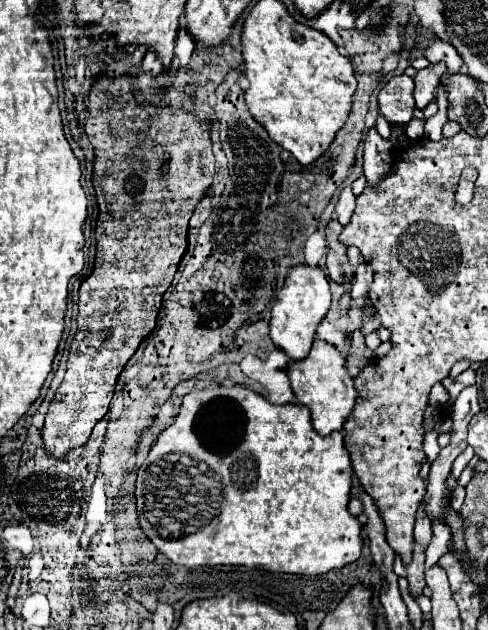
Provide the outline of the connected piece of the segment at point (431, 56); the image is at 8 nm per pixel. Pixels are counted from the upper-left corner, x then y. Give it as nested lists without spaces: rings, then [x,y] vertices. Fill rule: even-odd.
[[[435,39],[429,45],[429,49],[425,51],[425,57],[431,63],[439,63],[439,61],[443,61],[443,63],[463,63],[461,61],[461,55],[453,49],[453,45],[451,43],[445,43],[441,39]]]

